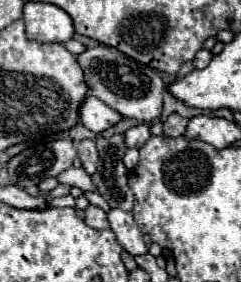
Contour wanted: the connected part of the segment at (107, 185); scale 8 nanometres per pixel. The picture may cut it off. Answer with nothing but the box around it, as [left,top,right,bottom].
[92,133,134,211]

